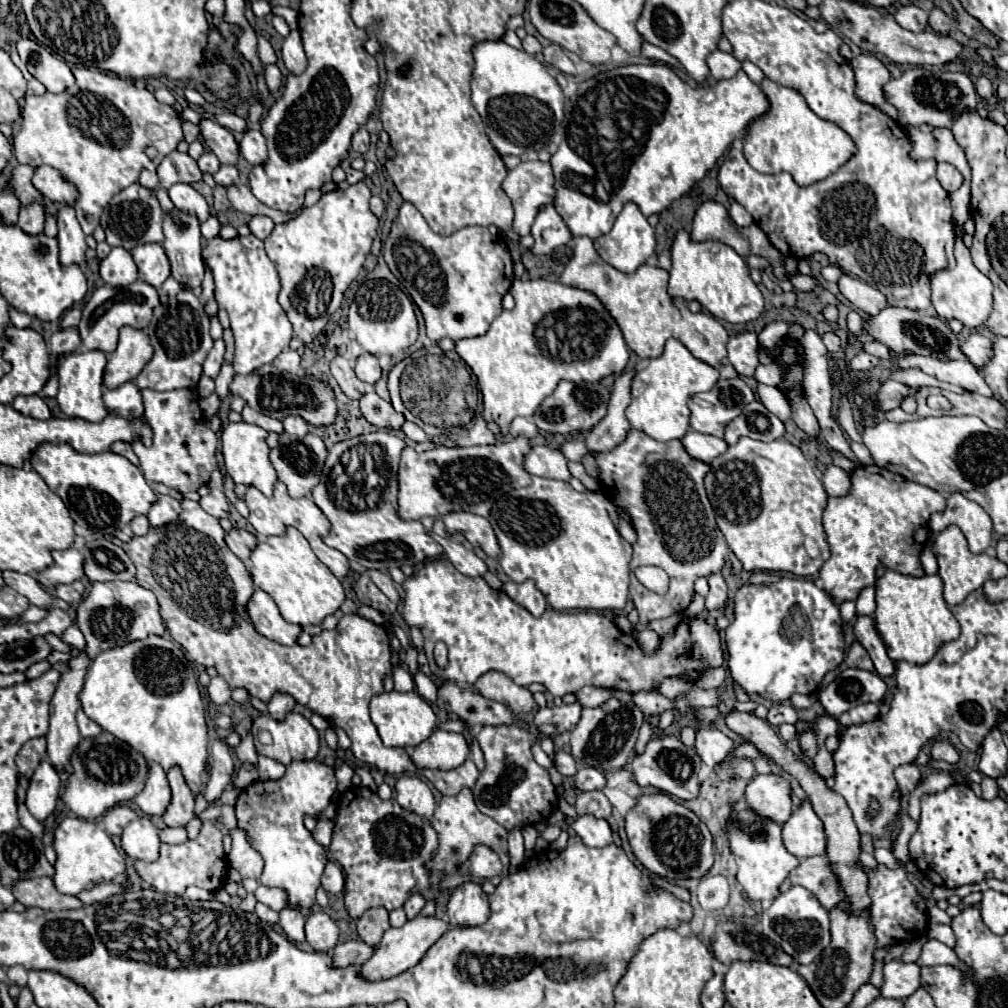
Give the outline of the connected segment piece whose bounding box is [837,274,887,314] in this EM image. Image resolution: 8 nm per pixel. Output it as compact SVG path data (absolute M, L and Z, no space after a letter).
M843 274L839 278L839 290L841 294L861 312L867 312L867 314L877 314L877 310L885 308L887 302L885 302L885 296L879 294L875 288L871 288L869 284L857 280L857 278L851 278L847 274Z

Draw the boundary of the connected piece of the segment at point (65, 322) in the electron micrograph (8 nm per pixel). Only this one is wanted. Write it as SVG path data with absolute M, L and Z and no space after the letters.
M71 308L65 318L61 320L59 324L59 330L65 330L65 328L71 328L71 326L77 326L77 322L81 320L81 308Z

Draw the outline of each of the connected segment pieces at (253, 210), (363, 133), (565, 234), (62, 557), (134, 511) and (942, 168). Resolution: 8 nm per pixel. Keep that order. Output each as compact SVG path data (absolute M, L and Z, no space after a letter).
M233 184L233 186L229 186L229 188L227 188L227 198L229 198L229 202L233 204L235 210L245 212L245 214L251 214L251 216L255 216L255 214L265 214L265 216L273 218L273 222L277 222L277 224L279 224L279 222L287 222L289 218L295 216L295 214L281 214L279 210L275 212L275 210L267 208L265 204L261 204L261 202L253 196L253 192L249 190L247 184Z
M363 126L353 134L351 148L357 150L357 152L367 152L369 150L369 132Z
M545 204L539 210L535 224L531 228L531 234L535 238L535 246L533 246L535 254L547 254L553 248L567 244L571 240L567 226L563 224L561 216L555 212L555 208L551 204Z
M75 548L63 550L63 552L53 552L53 560L55 564L49 566L47 570L37 574L37 582L53 592L55 586L59 584L71 584L79 578L83 578L83 562L81 562L81 552L77 552Z
M39 444L37 450L31 454L31 466L33 470L47 482L47 486L63 500L67 506L71 518L75 524L85 526L97 534L111 534L115 536L119 530L123 530L135 516L147 514L149 506L157 500L155 492L145 482L141 470L133 466L127 458L121 458L113 452L101 452L101 454L79 454L69 444Z
M939 162L937 164L937 180L939 184L947 190L947 192L953 192L961 186L963 182L963 176L959 174L959 170L947 162Z

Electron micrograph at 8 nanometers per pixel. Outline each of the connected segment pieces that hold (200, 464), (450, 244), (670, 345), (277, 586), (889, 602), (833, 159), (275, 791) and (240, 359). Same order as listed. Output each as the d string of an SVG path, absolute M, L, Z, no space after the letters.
M151 388L141 390L145 402L145 420L153 428L153 446L145 448L139 442L133 442L133 452L141 462L141 470L147 480L161 482L175 490L197 490L203 482L209 480L209 474L217 468L215 448L217 436L205 426L203 412L197 404L197 392L189 388L155 392Z
M411 202L401 204L383 244L383 258L419 306L433 342L443 336L457 340L485 334L493 318L503 312L501 300L513 284L513 258L501 236L491 236L485 226L467 226L451 236L439 236Z
M671 338L665 344L665 352L659 358L653 358L649 366L639 370L637 378L633 378L633 400L625 410L627 420L631 428L645 432L659 442L683 438L689 430L689 396L711 390L717 380L719 370L715 366L693 358L693 354L679 340Z
M293 528L287 530L287 536L269 536L265 542L259 542L247 566L253 584L275 600L281 616L291 624L321 624L323 618L339 610L345 600L341 582L313 554L303 534Z
M887 570L875 582L875 602L875 628L887 648L889 658L895 662L907 660L925 664L929 658L933 658L941 642L949 642L959 636L959 624L943 600L943 582L937 574L917 578Z
M763 78L761 90L769 100L769 110L749 124L743 148L747 162L757 172L789 172L799 186L809 186L837 172L855 154L851 138L841 128L813 114L797 90L779 86L767 78Z
M293 760L285 774L277 780L255 780L241 790L235 802L235 818L241 830L247 832L251 846L261 854L265 866L261 884L281 886L289 890L289 904L309 908L319 888L319 878L327 864L327 854L305 828L305 816L317 818L333 800L337 790L335 772L319 760Z
M253 234L237 236L231 240L215 236L211 240L205 240L205 244L203 244L203 262L213 272L215 300L217 300L219 308L227 310L229 320L231 320L231 330L235 336L235 358L233 358L235 372L237 374L251 374L255 368L259 368L263 364L271 364L289 346L289 342L293 338L293 326L277 302L279 276L277 276L275 264L271 262L271 258L265 252L263 240L259 240Z

